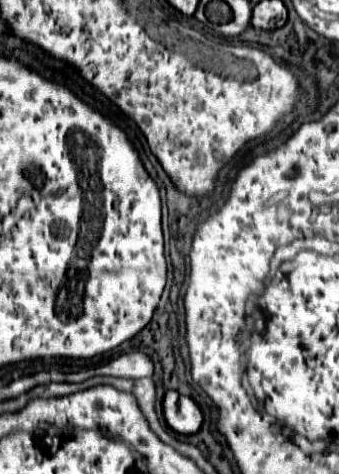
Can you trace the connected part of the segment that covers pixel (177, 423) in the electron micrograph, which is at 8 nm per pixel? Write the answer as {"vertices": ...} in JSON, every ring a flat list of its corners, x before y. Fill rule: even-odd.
{"vertices":[[170,390,164,394,164,418,166,424,178,434,196,434,202,426,202,412,190,396,180,396]]}

